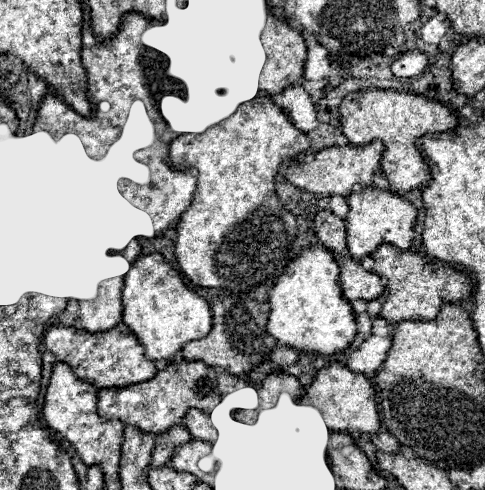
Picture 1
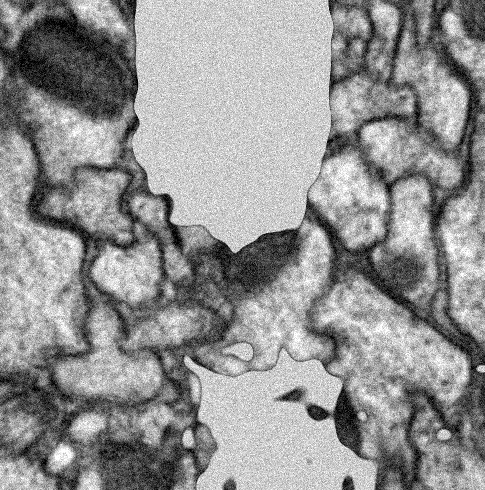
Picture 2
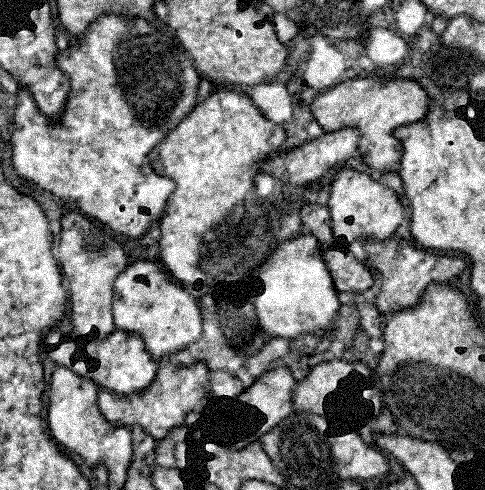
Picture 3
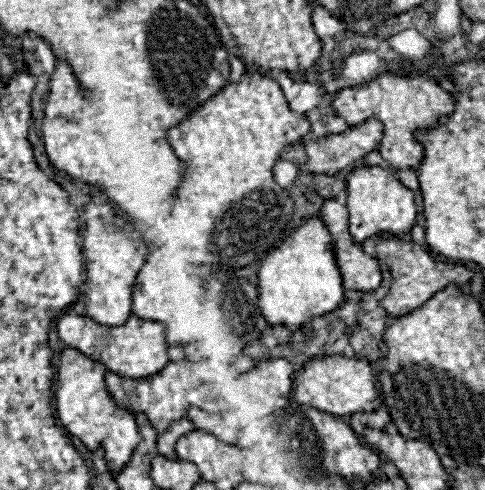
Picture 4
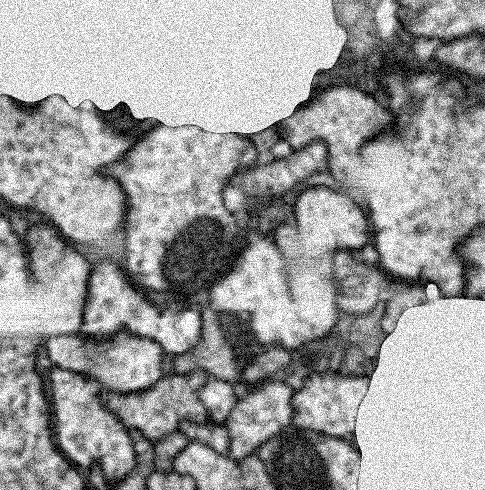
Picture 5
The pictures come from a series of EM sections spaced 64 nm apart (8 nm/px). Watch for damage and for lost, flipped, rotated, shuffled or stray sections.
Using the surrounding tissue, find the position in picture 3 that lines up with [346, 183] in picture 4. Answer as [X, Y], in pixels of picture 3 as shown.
[325, 183]

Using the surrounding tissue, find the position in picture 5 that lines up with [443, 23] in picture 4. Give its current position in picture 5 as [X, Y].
[385, 45]

